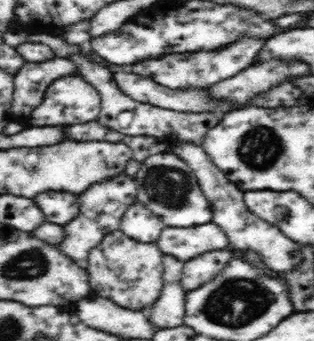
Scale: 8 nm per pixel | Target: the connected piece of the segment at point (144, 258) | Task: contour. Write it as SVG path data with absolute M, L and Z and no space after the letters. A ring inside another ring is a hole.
M120 229L108 233L103 242L91 249L86 272L91 290L120 307L143 310L160 298L163 284L163 252L157 243L137 242Z

